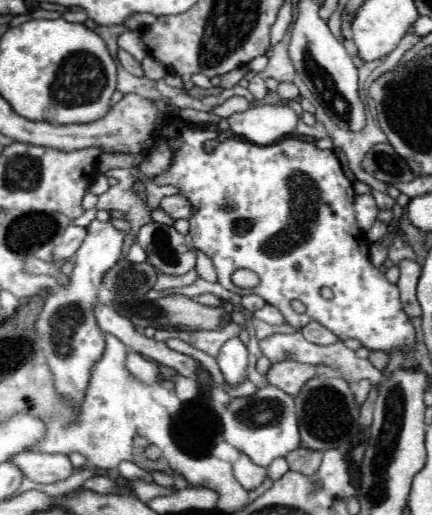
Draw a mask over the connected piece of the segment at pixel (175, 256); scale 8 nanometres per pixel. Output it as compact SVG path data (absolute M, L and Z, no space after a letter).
M150 221L138 231L138 243L146 251L148 263L162 273L184 275L196 265L194 249L184 243L184 235L174 227Z

